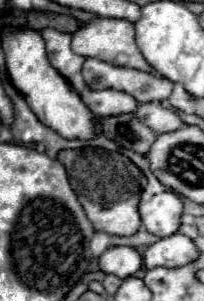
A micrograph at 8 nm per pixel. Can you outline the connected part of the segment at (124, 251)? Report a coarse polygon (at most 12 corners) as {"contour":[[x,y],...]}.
{"contour":[[113,246],[99,256],[99,268],[119,278],[143,266],[129,246]]}

